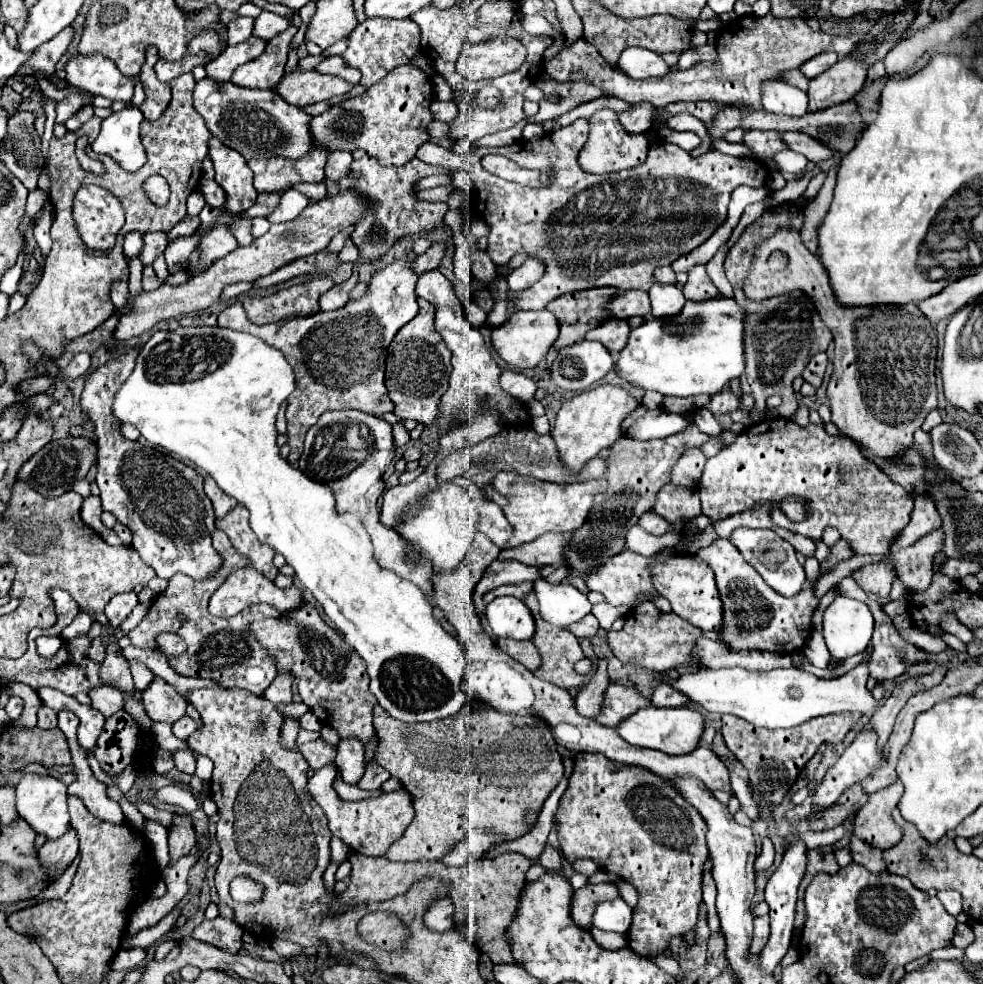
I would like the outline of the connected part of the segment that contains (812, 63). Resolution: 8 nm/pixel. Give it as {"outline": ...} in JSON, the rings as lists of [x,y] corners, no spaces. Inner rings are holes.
{"outline":[[[819,53],[813,59],[809,59],[807,63],[803,63],[803,67],[799,67],[799,71],[807,77],[813,79],[815,75],[827,71],[829,67],[833,67],[837,63],[837,53]]]}

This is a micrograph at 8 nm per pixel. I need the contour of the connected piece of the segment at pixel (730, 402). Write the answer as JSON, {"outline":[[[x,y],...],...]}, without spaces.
{"outline":[[[725,391],[725,393],[717,393],[711,397],[707,409],[717,417],[717,415],[723,415],[723,413],[731,413],[735,411],[739,405],[737,397],[731,393],[731,391]]]}

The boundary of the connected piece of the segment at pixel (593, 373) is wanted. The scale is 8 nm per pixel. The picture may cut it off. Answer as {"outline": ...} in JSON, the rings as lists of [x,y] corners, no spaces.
{"outline":[[[581,341],[563,347],[551,367],[551,379],[557,387],[581,393],[603,379],[615,361],[599,341]]]}

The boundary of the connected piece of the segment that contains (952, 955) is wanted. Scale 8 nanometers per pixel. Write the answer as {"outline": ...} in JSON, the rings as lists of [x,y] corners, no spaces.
{"outline":[[[946,947],[933,950],[929,957],[931,960],[963,960],[965,958],[965,952],[962,949],[956,947]]]}

